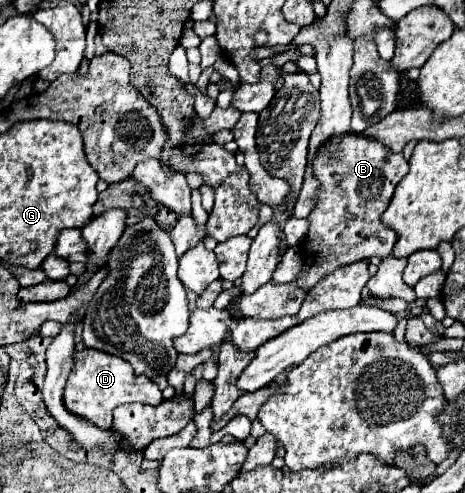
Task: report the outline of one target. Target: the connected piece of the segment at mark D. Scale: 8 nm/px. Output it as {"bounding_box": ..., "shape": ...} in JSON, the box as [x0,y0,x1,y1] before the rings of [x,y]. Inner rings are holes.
{"bounding_box":[64,348,164,430],"shape":[[[84,348],[76,352],[74,360],[76,364],[64,388],[64,406],[74,414],[92,420],[98,428],[104,428],[104,430],[112,428],[112,410],[120,404],[142,402],[142,404],[156,406],[164,400],[160,388],[152,380],[136,376],[130,364],[118,356],[112,356],[100,350],[92,350],[92,348]]]}

